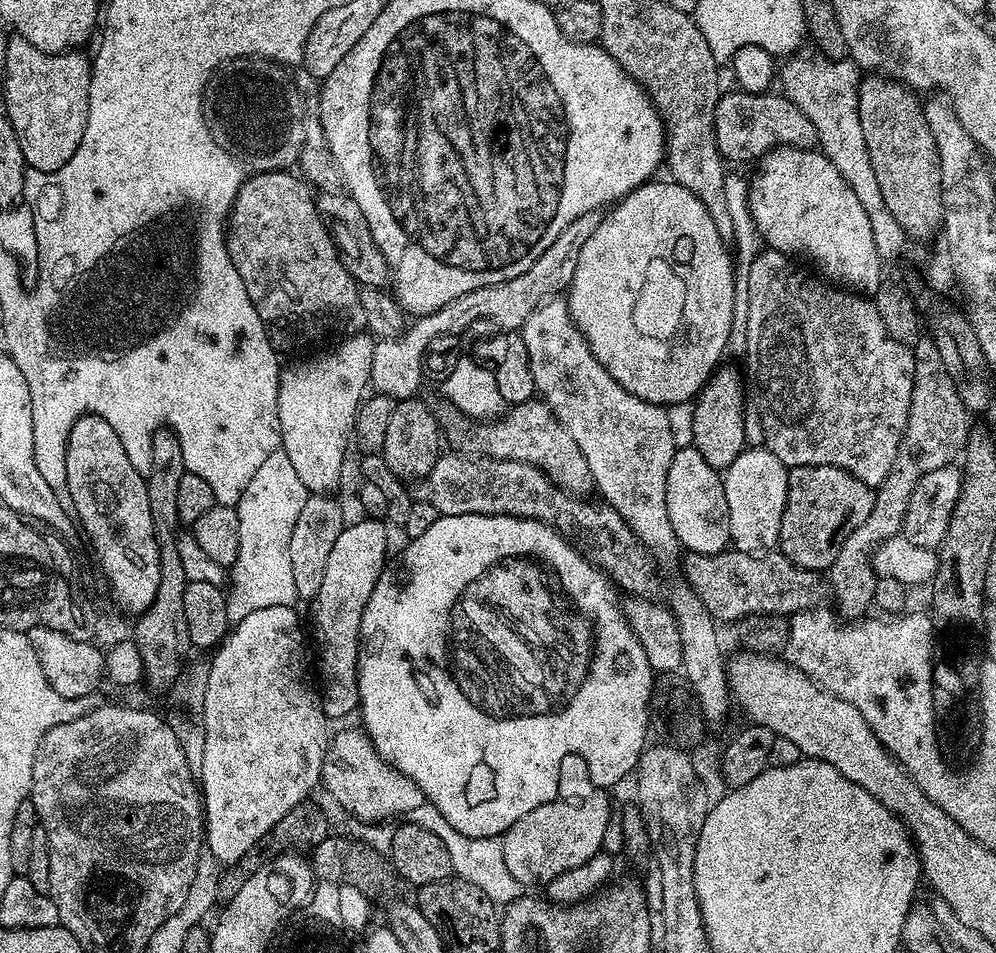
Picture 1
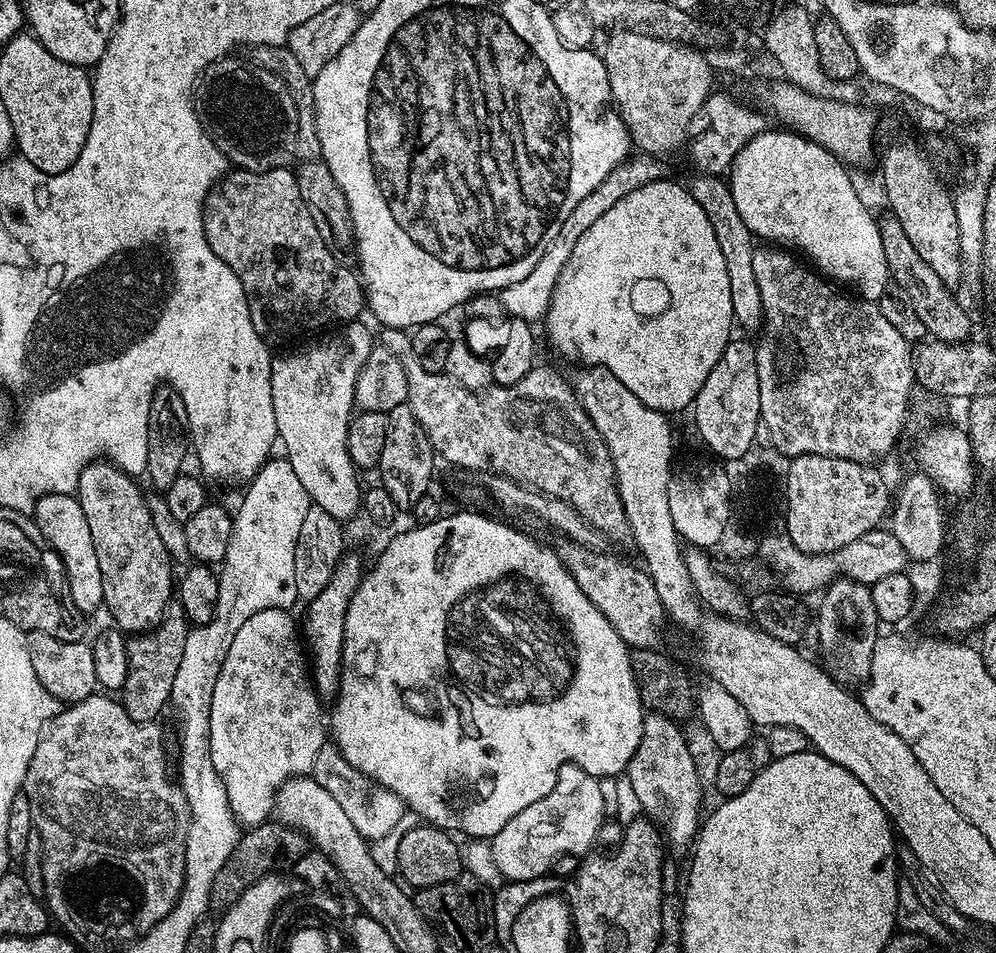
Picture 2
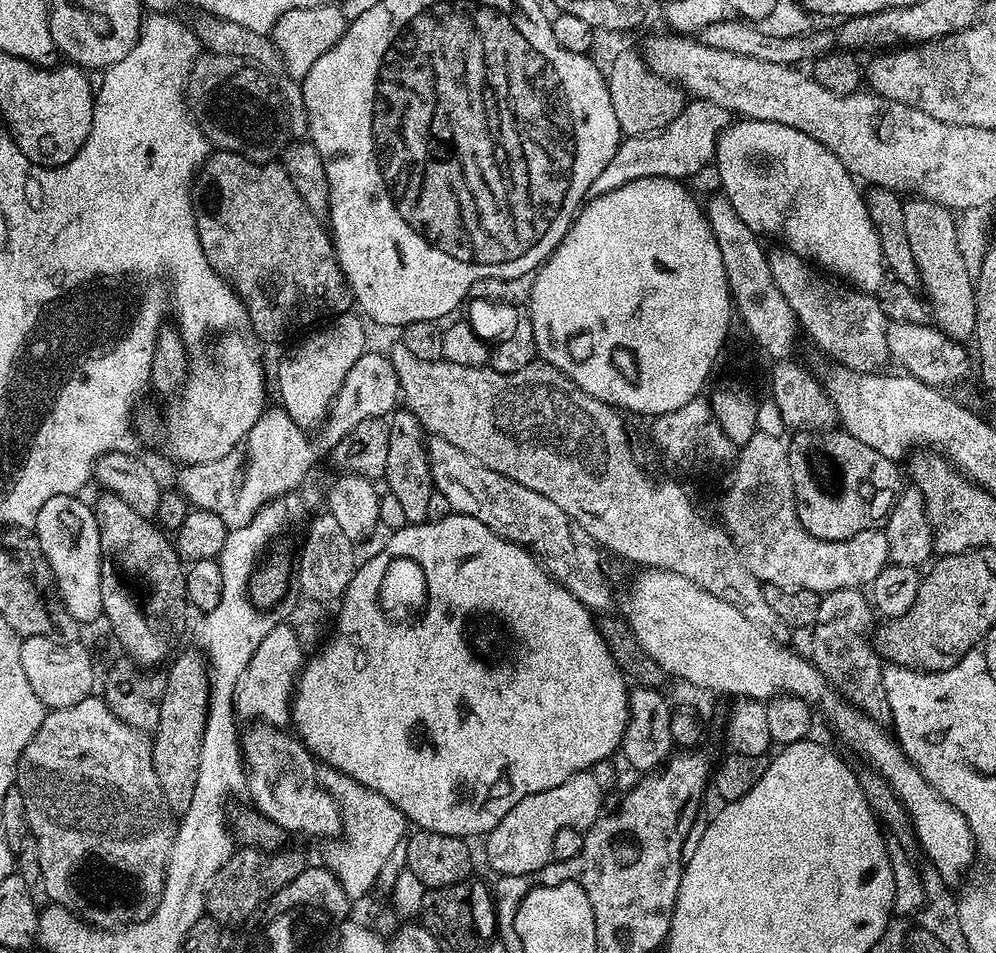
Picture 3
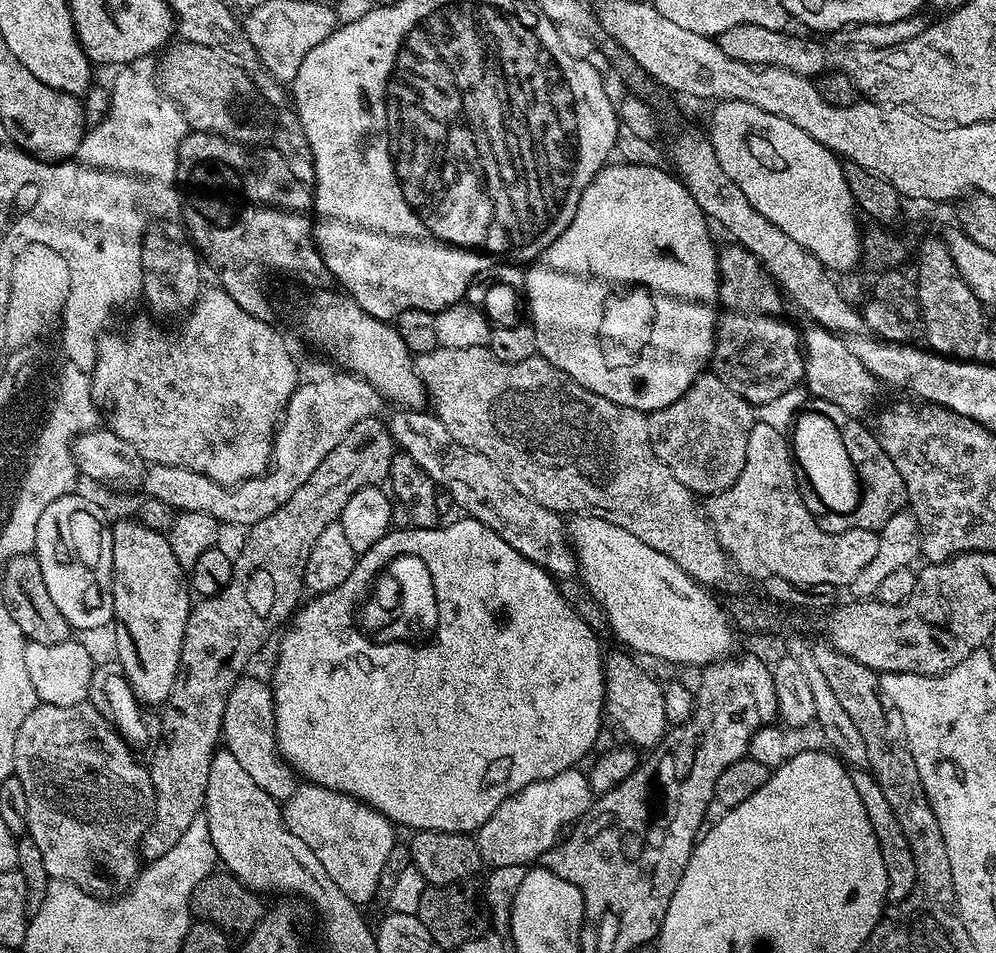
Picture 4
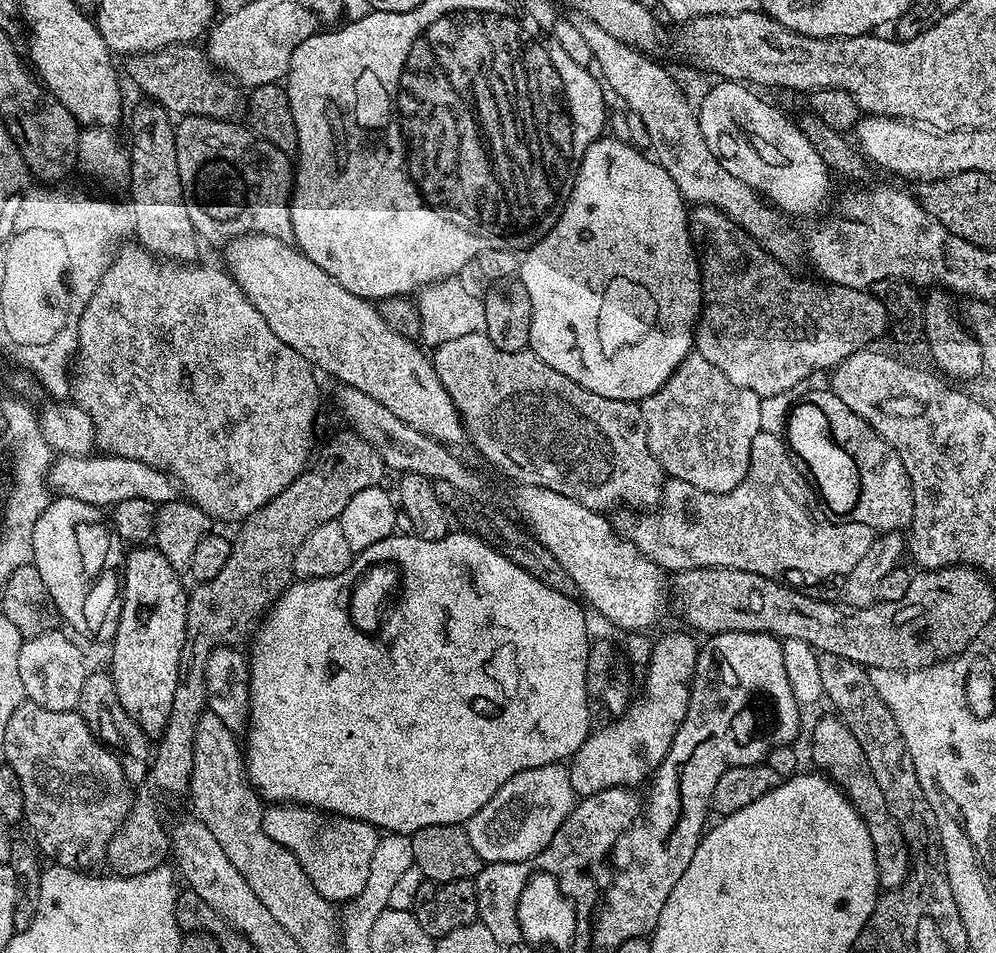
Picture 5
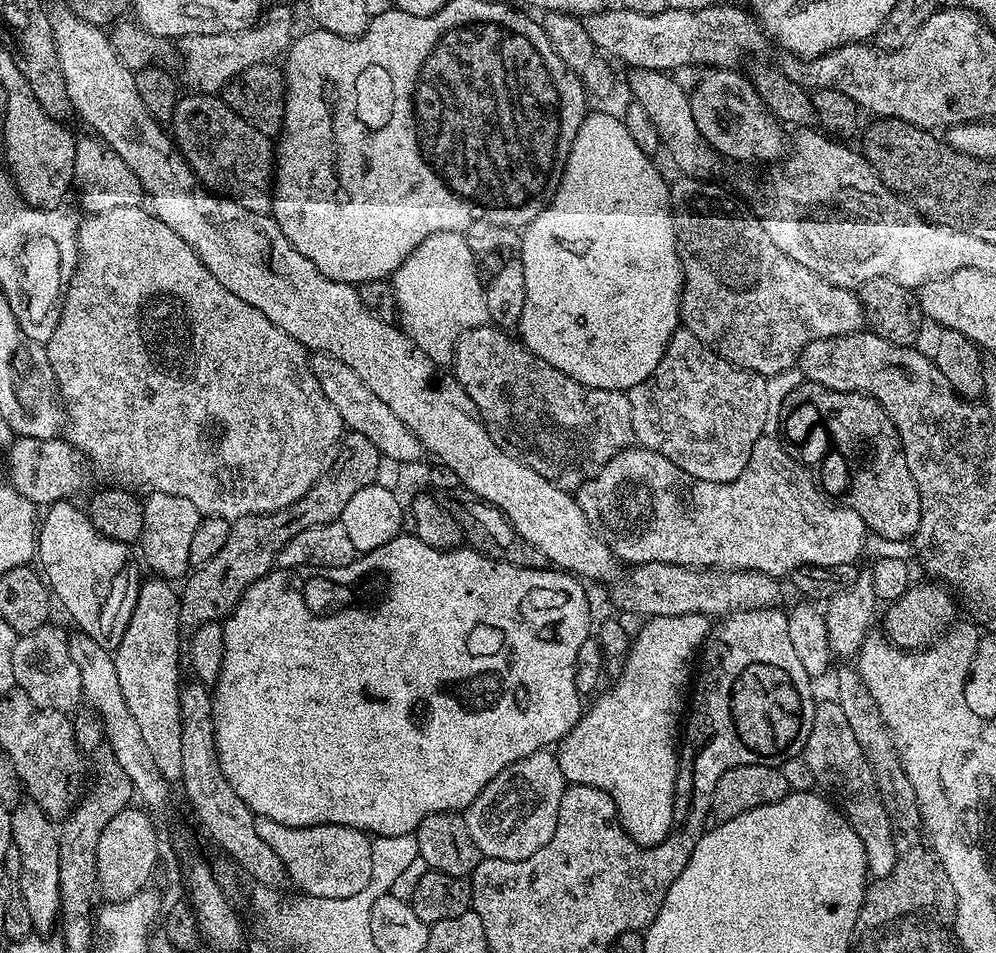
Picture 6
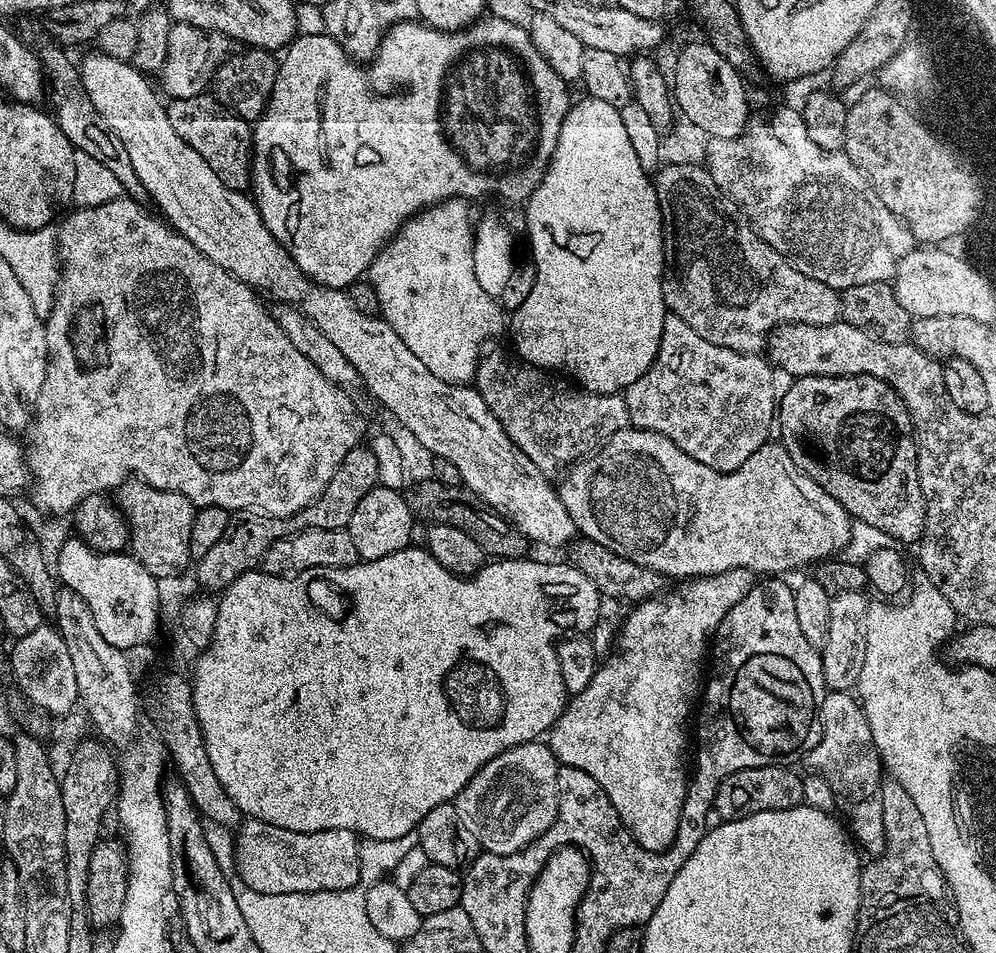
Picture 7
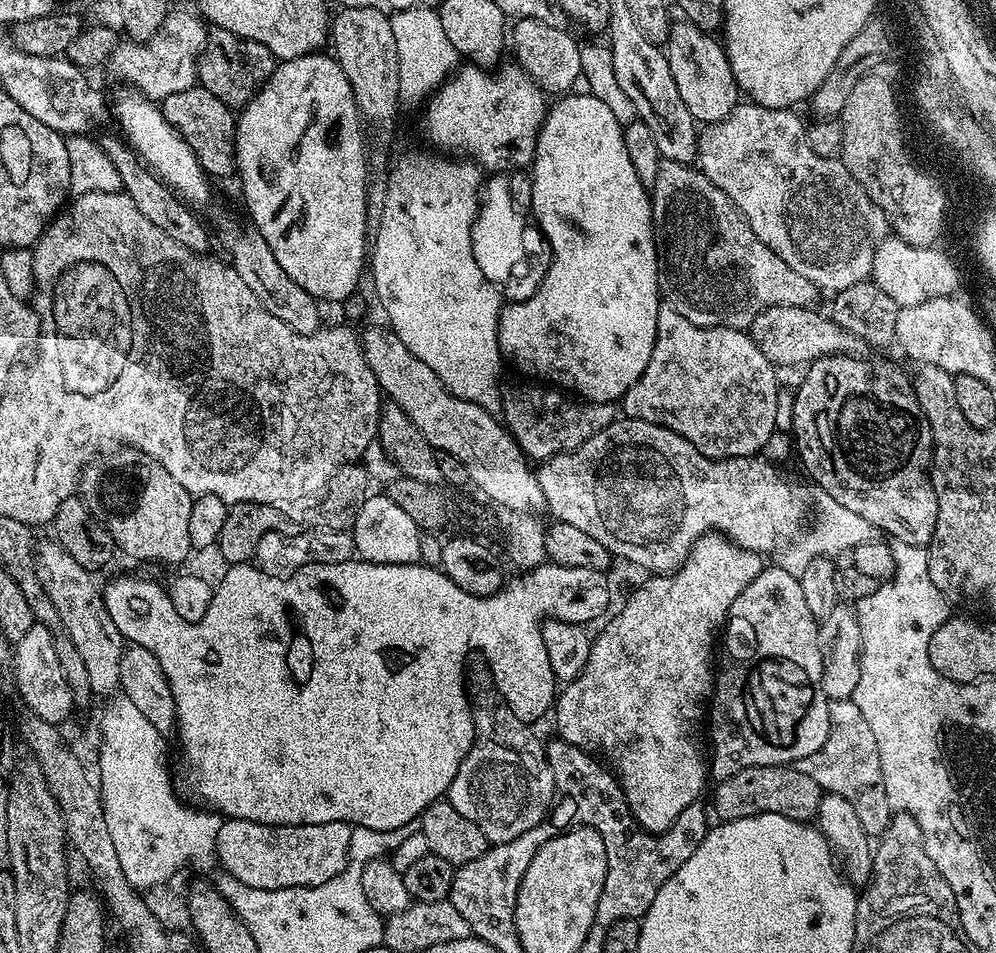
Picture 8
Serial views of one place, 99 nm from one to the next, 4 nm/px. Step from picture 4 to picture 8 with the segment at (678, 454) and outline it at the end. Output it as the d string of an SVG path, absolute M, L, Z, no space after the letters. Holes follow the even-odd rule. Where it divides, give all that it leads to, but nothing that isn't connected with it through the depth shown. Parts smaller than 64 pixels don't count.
M667 302L658 310L656 341L650 362L634 386L624 395L622 412L633 420L645 420L669 428L686 438L709 458L754 456L772 436L776 428L777 369L758 350L747 331L739 328L699 328L686 322L678 310Z

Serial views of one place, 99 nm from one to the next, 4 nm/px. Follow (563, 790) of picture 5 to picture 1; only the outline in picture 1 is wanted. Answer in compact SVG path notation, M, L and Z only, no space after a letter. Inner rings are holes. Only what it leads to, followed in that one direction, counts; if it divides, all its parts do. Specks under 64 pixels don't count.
M592 790L589 796L580 796L576 801L551 800L546 806L530 810L526 818L518 818L502 837L502 854L510 874L522 885L545 886L563 871L582 866L602 849L607 819L614 814L608 804L609 797L603 791Z

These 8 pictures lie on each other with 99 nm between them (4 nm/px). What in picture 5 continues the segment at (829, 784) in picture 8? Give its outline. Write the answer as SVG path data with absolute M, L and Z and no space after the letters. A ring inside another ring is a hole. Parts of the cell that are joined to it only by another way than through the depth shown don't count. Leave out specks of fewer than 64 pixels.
M835 714L820 716L814 730L810 734L812 746L810 760L823 775L833 780L844 792L844 796L854 806L854 810L866 822L866 830L870 830L870 842L874 842L874 862L878 862L878 878L880 887L891 890L902 886L908 879L908 871L912 868L912 859L904 841L898 822L894 822L894 814L890 814L890 806L886 806L886 798L882 795L882 786L874 779L870 770L870 762L866 762L866 754L862 754L862 746L858 746L858 738L850 734L844 721Z

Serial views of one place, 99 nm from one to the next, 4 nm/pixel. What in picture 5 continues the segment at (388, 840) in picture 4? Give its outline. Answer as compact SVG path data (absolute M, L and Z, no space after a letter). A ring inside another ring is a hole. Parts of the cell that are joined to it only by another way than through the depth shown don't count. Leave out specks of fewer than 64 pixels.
M272 802L262 814L262 830L266 830L266 834L278 842L278 846L286 846L286 850L290 850L298 862L302 862L302 870L306 870L322 898L347 902L362 894L366 878L370 878L370 861L380 841L374 825L339 816L336 812L307 808L304 804Z

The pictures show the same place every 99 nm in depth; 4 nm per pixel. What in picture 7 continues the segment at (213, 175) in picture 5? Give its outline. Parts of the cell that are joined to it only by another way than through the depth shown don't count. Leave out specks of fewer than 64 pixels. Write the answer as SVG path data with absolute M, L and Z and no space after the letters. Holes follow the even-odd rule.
M201 94L194 98L172 98L167 101L170 126L174 126L174 134L186 142L186 146L194 146L202 159L226 186L244 192L252 182L252 130L253 125L240 116L236 116L228 108L222 107L212 94Z

